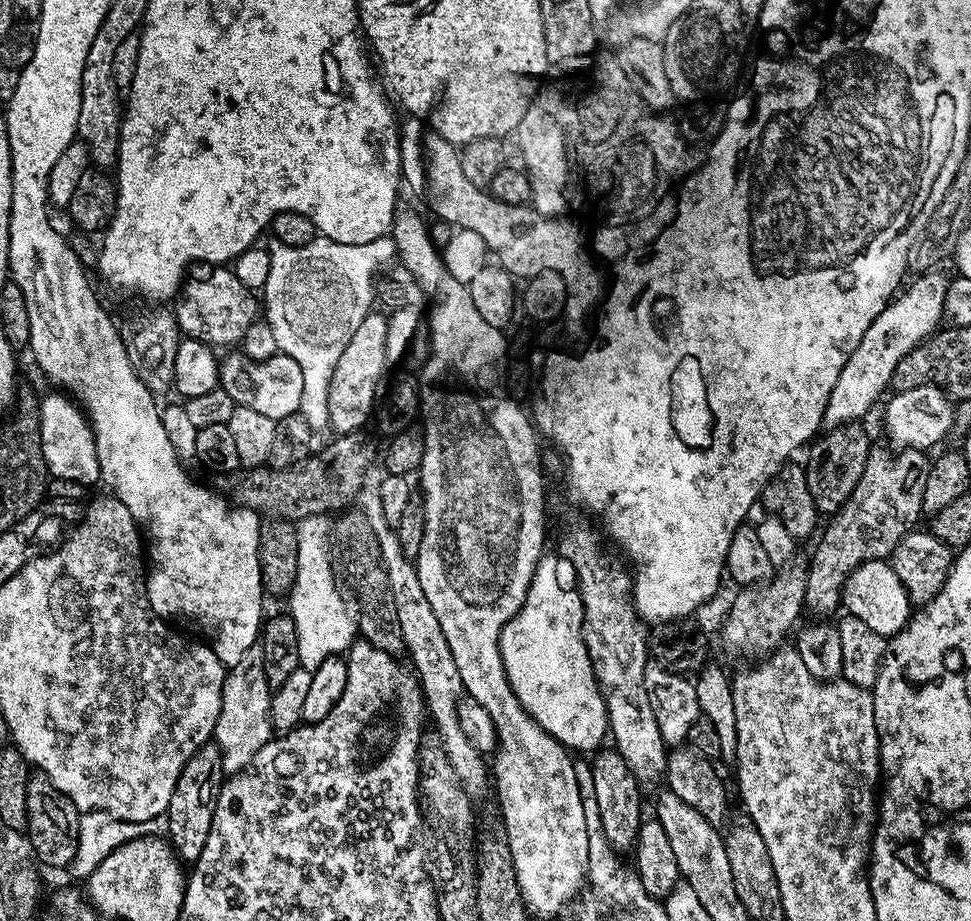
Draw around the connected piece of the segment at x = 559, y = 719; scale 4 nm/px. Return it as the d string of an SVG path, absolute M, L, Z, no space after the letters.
M550 554L540 557L518 614L514 614L514 618L506 622L500 632L500 657L518 702L535 718L538 726L542 726L544 732L549 732L559 744L573 753L592 754L605 743L604 736L609 735L607 706L584 645L584 607L580 589L574 586L572 565L567 559L560 557L559 560Z

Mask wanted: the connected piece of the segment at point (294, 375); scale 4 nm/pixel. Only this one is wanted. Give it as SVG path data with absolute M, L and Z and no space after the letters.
M243 353L223 357L220 363L219 387L226 390L238 406L252 409L271 420L278 421L295 415L300 408L303 387L302 370L294 358L276 353L260 362L247 360Z

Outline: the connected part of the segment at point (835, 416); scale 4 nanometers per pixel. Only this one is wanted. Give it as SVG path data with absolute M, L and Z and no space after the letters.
M928 272L925 276L918 277L912 285L909 283L882 310L882 314L874 318L870 330L862 334L862 342L858 342L846 366L842 366L838 382L834 382L834 390L824 411L824 424L829 429L863 421L863 416L871 410L872 403L883 394L884 387L887 389L891 385L898 362L902 362L909 350L917 348L941 327L940 319L943 321L946 316L944 303L949 283L949 277L944 277L942 273Z

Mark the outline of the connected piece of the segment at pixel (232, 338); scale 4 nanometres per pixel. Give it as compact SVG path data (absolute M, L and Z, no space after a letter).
M216 266L208 272L202 273L201 276L189 275L181 283L180 291L174 297L177 326L189 340L201 340L209 346L239 345L244 339L246 330L258 318L257 293L251 288L242 286L242 282L238 282L231 267Z

